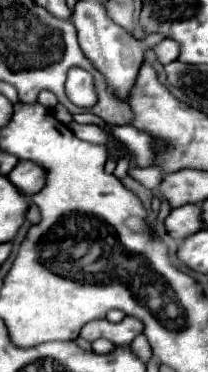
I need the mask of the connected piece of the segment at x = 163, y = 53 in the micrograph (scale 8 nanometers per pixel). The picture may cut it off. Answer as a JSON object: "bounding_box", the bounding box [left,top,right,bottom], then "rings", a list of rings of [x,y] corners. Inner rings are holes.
{"bounding_box":[154,39,180,65],"rings":[[[164,39],[160,45],[154,47],[160,63],[168,65],[170,61],[176,61],[178,59],[178,53],[180,53],[180,45],[174,41],[174,39]]]}

